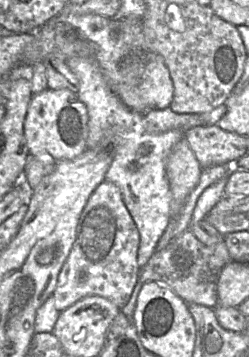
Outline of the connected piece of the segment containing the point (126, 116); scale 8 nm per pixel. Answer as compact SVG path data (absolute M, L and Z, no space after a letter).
M64 23L56 24L55 31L52 43L65 55L67 65L78 78L77 94L87 108L87 147L94 148L106 136L112 137L114 157L105 179L120 189L124 204L139 231L137 261L140 271L156 251L156 245L169 223L172 195L165 170L165 159L174 144L184 138L186 130L172 129L159 134L148 133L145 130L146 113L135 112L121 102L97 62L92 43L74 35Z

